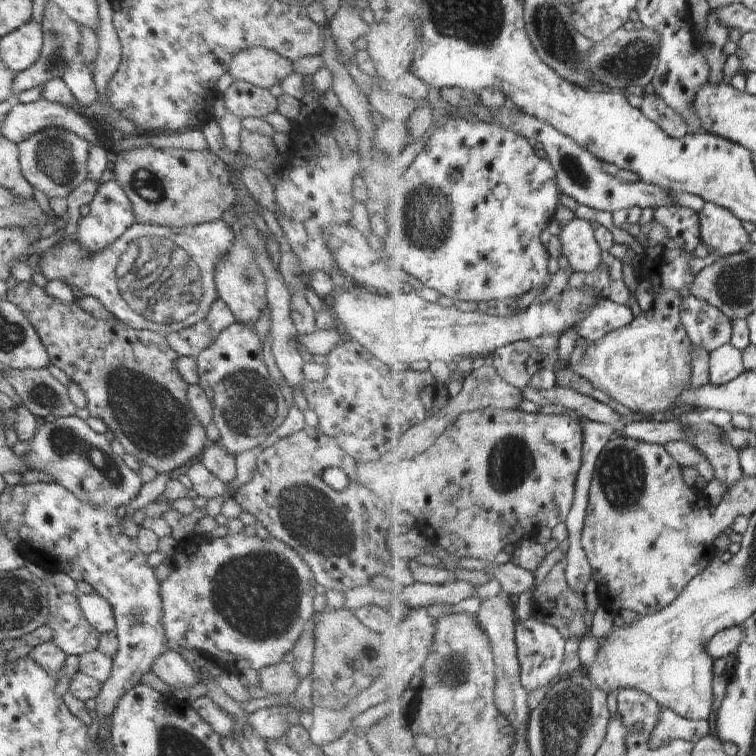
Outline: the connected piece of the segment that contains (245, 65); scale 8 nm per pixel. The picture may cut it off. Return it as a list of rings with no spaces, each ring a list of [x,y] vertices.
[[[257,46],[238,51],[231,60],[228,72],[235,80],[243,80],[254,86],[269,89],[294,73],[290,59],[270,49]]]

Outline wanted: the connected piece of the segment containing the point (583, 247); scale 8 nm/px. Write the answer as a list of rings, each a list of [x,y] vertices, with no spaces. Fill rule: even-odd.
[[[574,218],[559,235],[563,253],[576,273],[593,273],[603,266],[603,248],[589,220]]]

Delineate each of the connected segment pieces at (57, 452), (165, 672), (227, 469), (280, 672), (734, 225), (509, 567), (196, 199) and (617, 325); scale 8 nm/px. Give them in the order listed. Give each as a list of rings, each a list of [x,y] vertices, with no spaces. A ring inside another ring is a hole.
[[[58,417],[53,422],[41,423],[30,442],[30,453],[22,456],[31,470],[52,474],[60,486],[73,492],[82,502],[99,507],[134,505],[144,485],[140,475],[132,471],[122,459],[120,450],[104,434],[95,432],[80,417]]]
[[[172,650],[159,656],[150,672],[174,688],[192,688],[200,682],[190,663],[179,652]]]
[[[214,441],[201,452],[199,460],[210,472],[225,483],[236,477],[235,457],[232,456],[218,441]]]
[[[282,662],[279,665],[264,667],[258,674],[260,687],[268,694],[287,696],[295,692],[301,681],[293,663]]]
[[[707,202],[701,212],[703,224],[703,241],[710,252],[720,257],[743,253],[752,246],[750,234],[744,228],[744,222],[731,210]]]
[[[513,559],[503,565],[489,564],[487,570],[503,584],[504,592],[513,599],[536,586],[536,575],[531,570],[514,562]]]
[[[130,149],[114,154],[108,175],[116,179],[132,203],[136,223],[185,227],[223,218],[237,195],[227,164],[211,150]]]
[[[604,298],[599,305],[579,325],[576,332],[589,343],[596,342],[612,331],[631,325],[636,314],[629,304],[621,305]]]

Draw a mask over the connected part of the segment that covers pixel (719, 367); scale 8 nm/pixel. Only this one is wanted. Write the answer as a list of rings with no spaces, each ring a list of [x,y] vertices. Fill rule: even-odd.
[[[732,342],[712,351],[710,362],[711,382],[716,386],[727,385],[747,370],[743,352]]]

